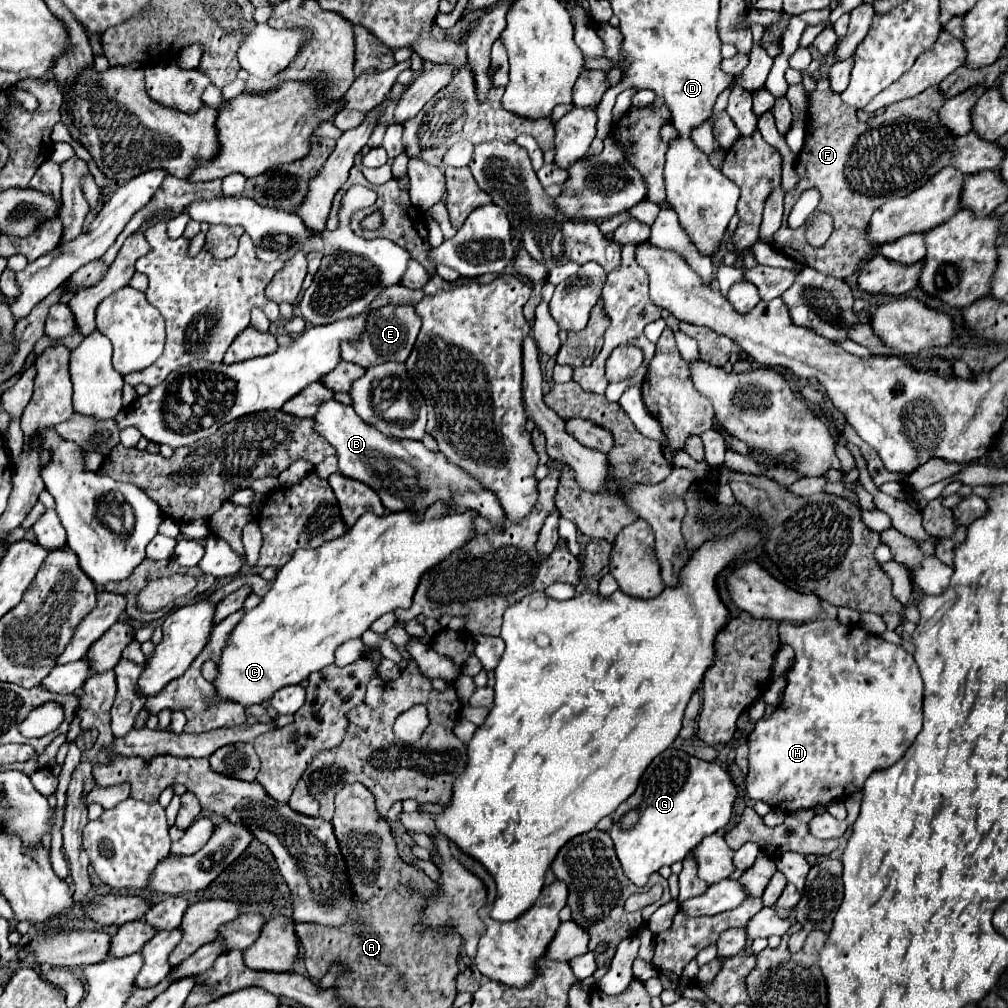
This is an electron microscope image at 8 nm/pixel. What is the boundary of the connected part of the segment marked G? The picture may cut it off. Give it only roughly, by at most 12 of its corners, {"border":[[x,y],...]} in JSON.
{"border":[[668,748],[612,814],[626,876],[646,886],[726,828],[738,786]]}

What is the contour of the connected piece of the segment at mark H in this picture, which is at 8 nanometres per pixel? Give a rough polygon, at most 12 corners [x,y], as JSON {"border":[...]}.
{"border":[[838,620],[780,624],[786,696],[746,792],[828,806],[922,730],[914,656]]}

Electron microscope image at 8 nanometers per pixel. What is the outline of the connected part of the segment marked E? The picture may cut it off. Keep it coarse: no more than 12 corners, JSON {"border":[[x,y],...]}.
{"border":[[384,306],[342,360],[404,362],[420,332],[412,306]]}

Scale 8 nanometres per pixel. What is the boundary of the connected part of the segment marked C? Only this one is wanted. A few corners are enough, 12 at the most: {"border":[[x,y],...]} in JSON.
{"border":[[474,510],[368,512],[296,550],[214,682],[262,704],[332,664],[476,536]]}

